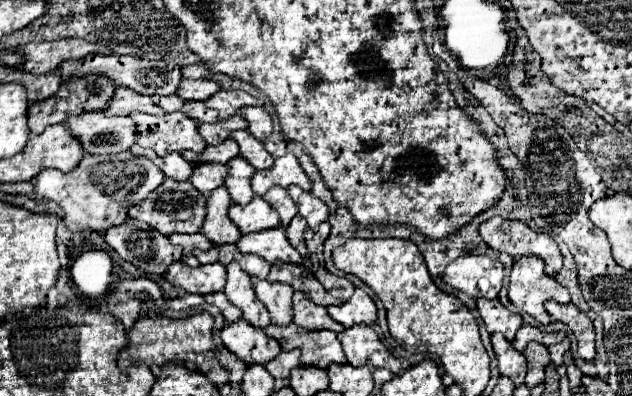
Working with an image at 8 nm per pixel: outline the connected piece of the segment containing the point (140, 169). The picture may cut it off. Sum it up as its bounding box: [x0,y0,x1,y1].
[34,152,164,232]

